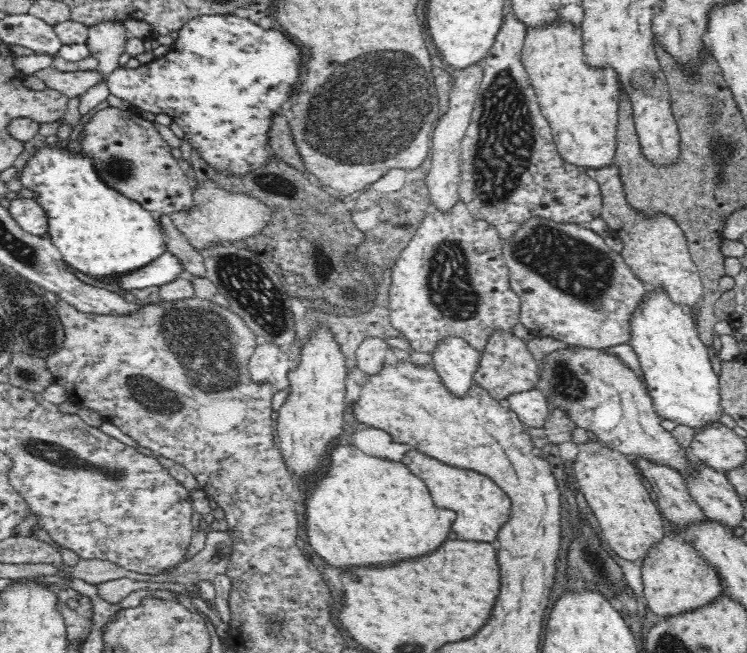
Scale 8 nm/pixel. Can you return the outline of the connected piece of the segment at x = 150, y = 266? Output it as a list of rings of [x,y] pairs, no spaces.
[[[166,251],[156,260],[137,268],[132,272],[122,273],[112,278],[102,278],[102,284],[120,286],[126,290],[132,288],[148,288],[168,284],[186,272],[183,264],[171,252]]]

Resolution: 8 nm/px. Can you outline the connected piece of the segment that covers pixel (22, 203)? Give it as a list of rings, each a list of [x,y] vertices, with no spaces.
[[[21,196],[11,200],[10,212],[29,233],[43,235],[47,232],[48,219],[44,209],[35,199]]]

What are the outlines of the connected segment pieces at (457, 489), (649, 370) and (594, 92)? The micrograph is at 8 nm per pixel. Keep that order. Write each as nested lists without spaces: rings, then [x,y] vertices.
[[[413,449],[404,453],[402,461],[408,470],[426,483],[431,500],[437,507],[457,514],[451,530],[456,532],[458,538],[495,544],[498,530],[510,518],[511,500],[491,478],[476,471],[440,462]]]
[[[648,288],[643,301],[631,314],[628,343],[638,356],[648,395],[658,417],[693,429],[720,421],[724,414],[720,380],[712,370],[708,349],[698,337],[696,319],[684,312],[682,305],[674,303],[664,289]]]
[[[558,21],[558,24],[550,24],[550,26],[542,26],[542,28],[527,28],[526,36],[524,39],[524,44],[521,52],[521,61],[528,73],[528,77],[530,79],[532,88],[536,93],[536,98],[542,113],[542,116],[549,122],[550,128],[552,129],[553,139],[555,145],[557,146],[558,152],[562,155],[562,158],[566,163],[570,164],[570,166],[575,167],[579,166],[579,168],[594,168],[598,170],[598,168],[604,168],[604,166],[613,163],[615,157],[615,150],[617,147],[617,122],[619,115],[619,102],[620,102],[620,83],[618,80],[618,73],[614,71],[614,69],[610,67],[592,67],[592,65],[586,64],[586,60],[583,55],[583,40],[581,28],[577,28],[573,26],[570,21],[566,23],[564,21]]]

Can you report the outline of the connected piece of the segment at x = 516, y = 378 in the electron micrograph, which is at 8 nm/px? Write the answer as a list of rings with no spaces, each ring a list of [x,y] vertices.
[[[494,331],[481,352],[481,359],[474,372],[474,382],[484,388],[489,396],[501,401],[512,394],[528,392],[535,389],[539,376],[539,363],[526,346],[527,341],[516,337],[508,331]]]

